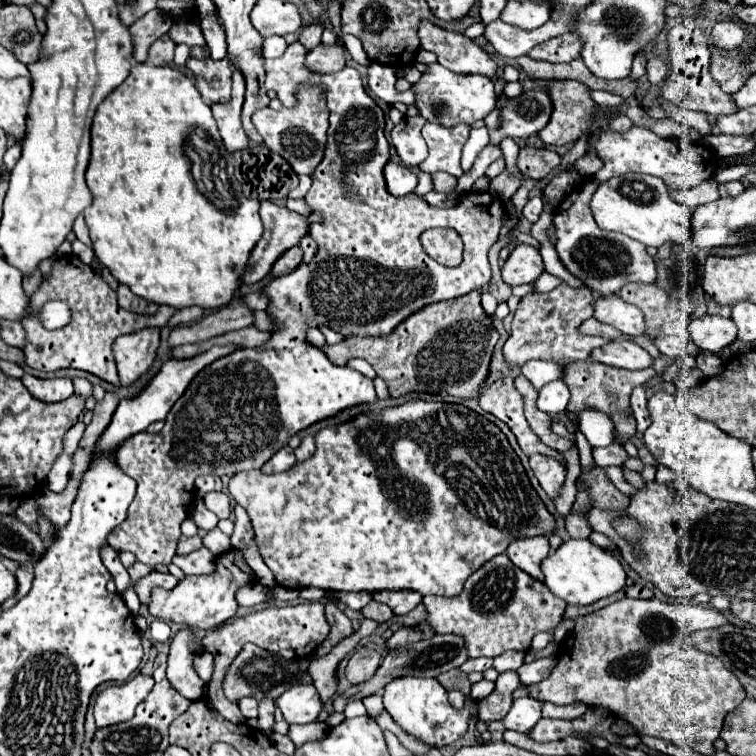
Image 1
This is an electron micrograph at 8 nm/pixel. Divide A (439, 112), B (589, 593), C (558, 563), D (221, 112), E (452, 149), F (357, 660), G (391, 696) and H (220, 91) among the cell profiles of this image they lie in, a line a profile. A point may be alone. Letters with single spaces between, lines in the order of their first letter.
A
B C
D
E
F
G
H

